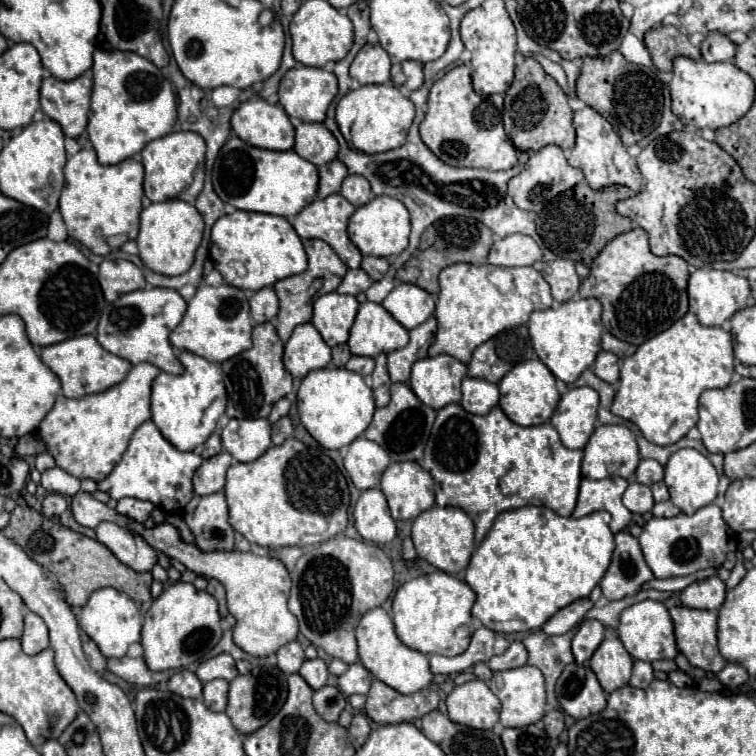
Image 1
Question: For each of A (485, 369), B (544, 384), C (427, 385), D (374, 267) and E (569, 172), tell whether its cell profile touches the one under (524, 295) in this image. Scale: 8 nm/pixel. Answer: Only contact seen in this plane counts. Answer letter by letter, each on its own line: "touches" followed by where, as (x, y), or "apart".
A: touches (493, 336)
B: apart
C: touches (450, 356)
D: apart
E: apart

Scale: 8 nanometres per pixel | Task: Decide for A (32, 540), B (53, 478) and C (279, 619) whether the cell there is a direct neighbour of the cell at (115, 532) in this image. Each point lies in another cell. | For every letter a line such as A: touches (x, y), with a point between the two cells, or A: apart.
A: touches (118, 558)
B: apart
C: touches (130, 532)

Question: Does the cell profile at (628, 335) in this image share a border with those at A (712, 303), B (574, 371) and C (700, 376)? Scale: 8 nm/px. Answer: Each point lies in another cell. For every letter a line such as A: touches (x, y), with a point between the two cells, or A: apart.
A: touches (687, 281)
B: touches (601, 308)
C: touches (664, 329)

